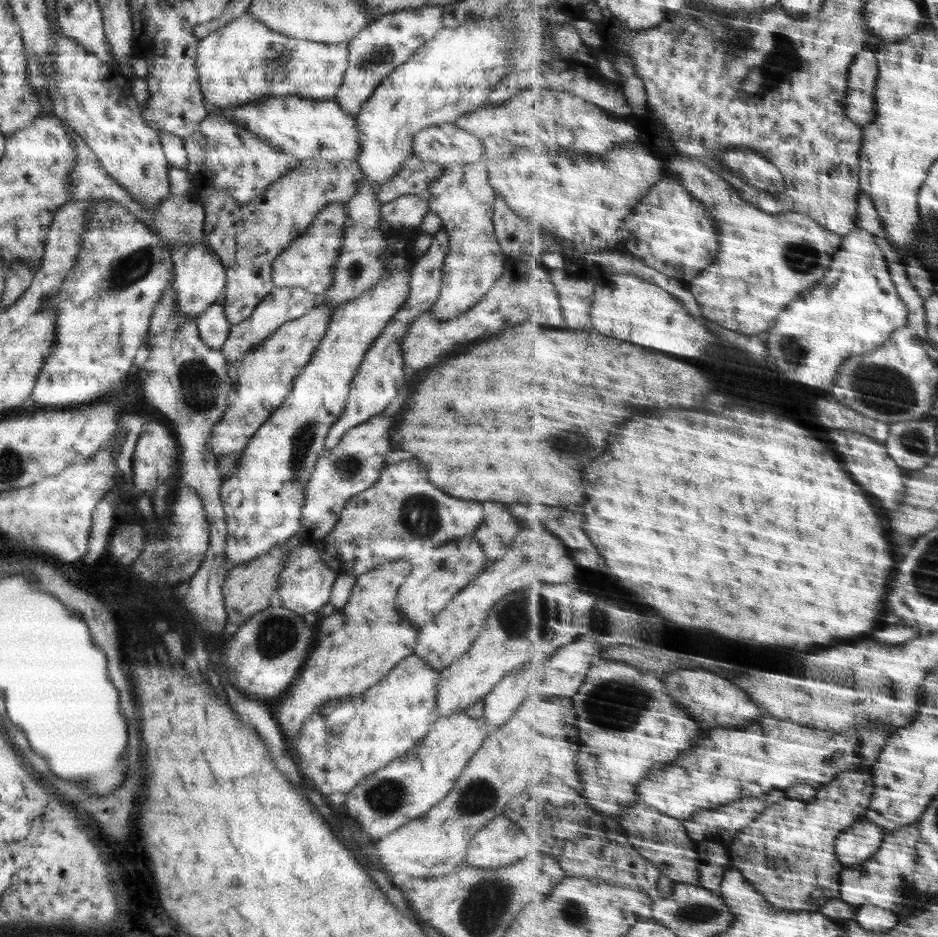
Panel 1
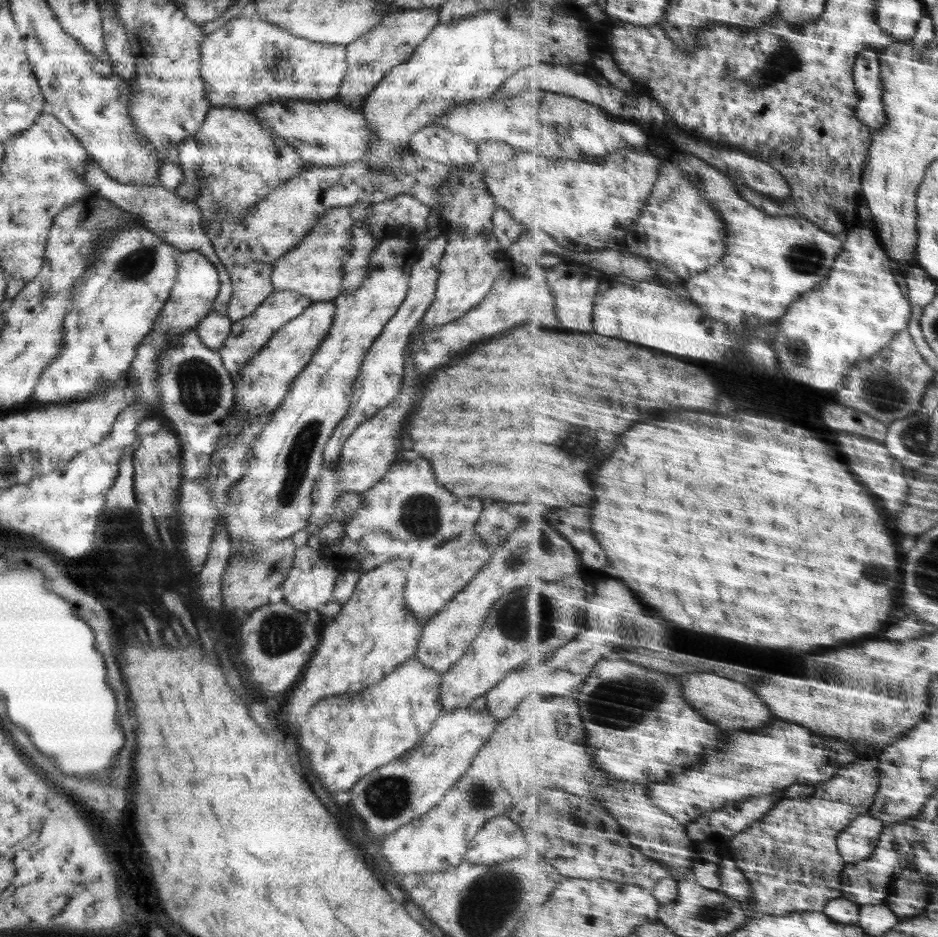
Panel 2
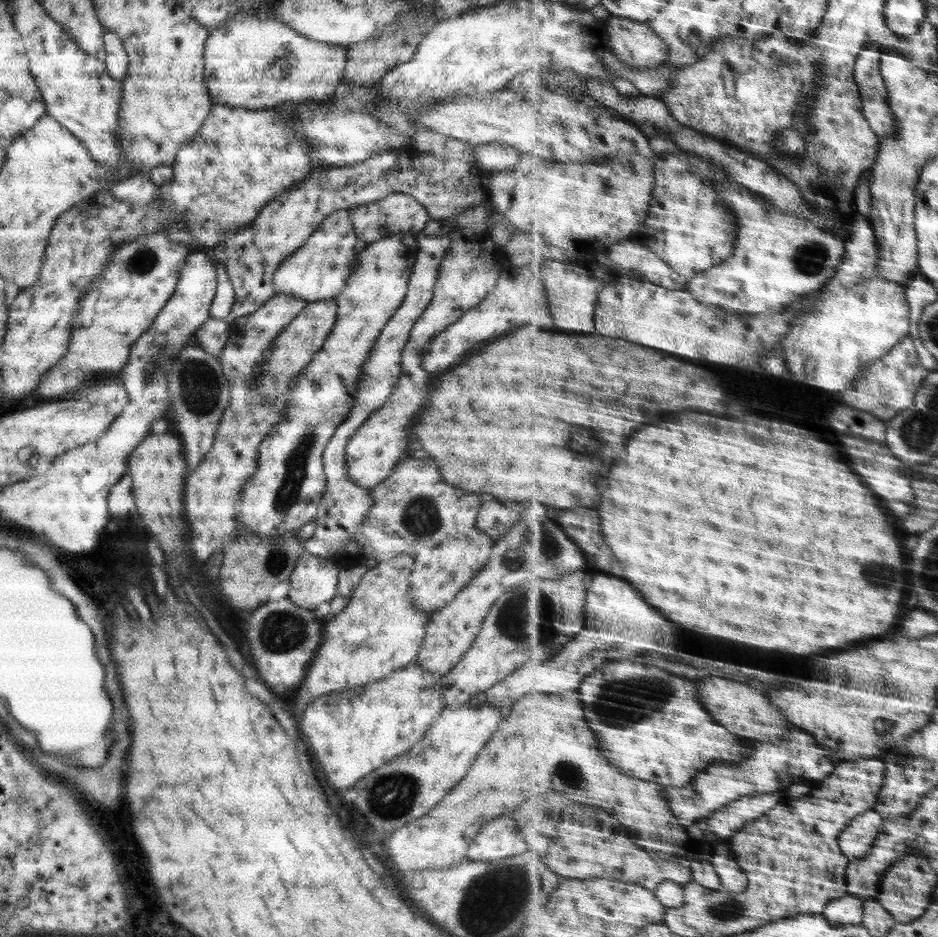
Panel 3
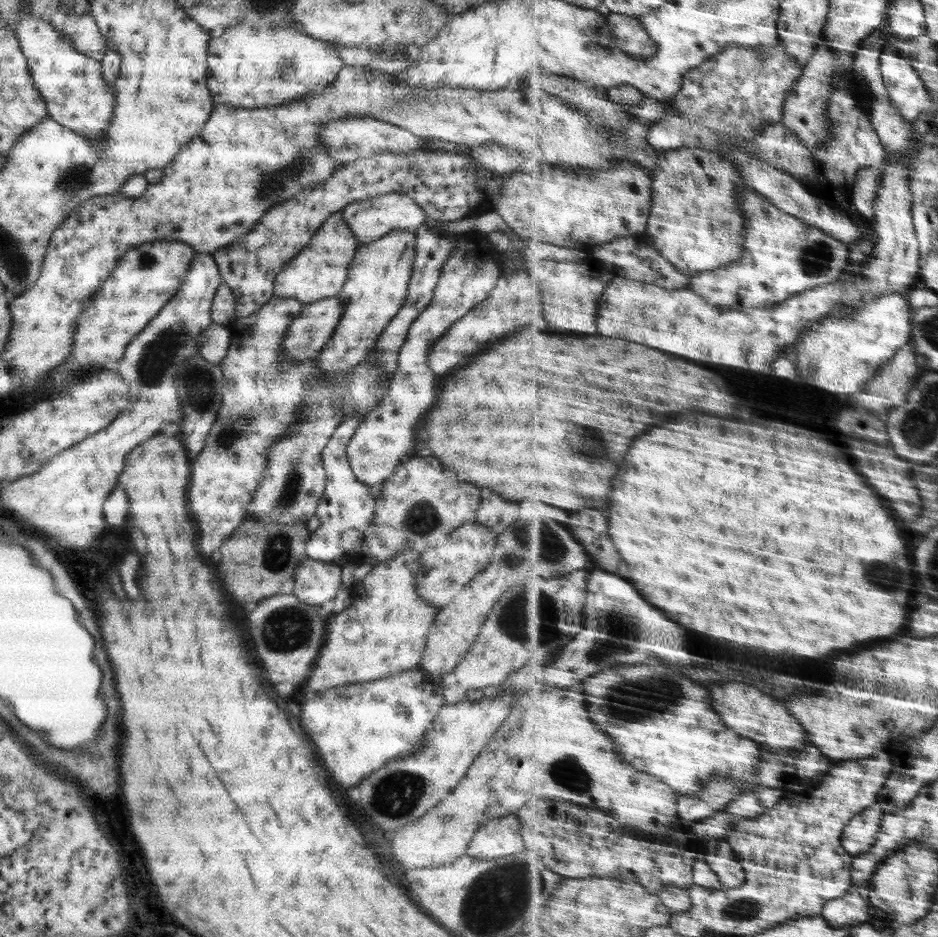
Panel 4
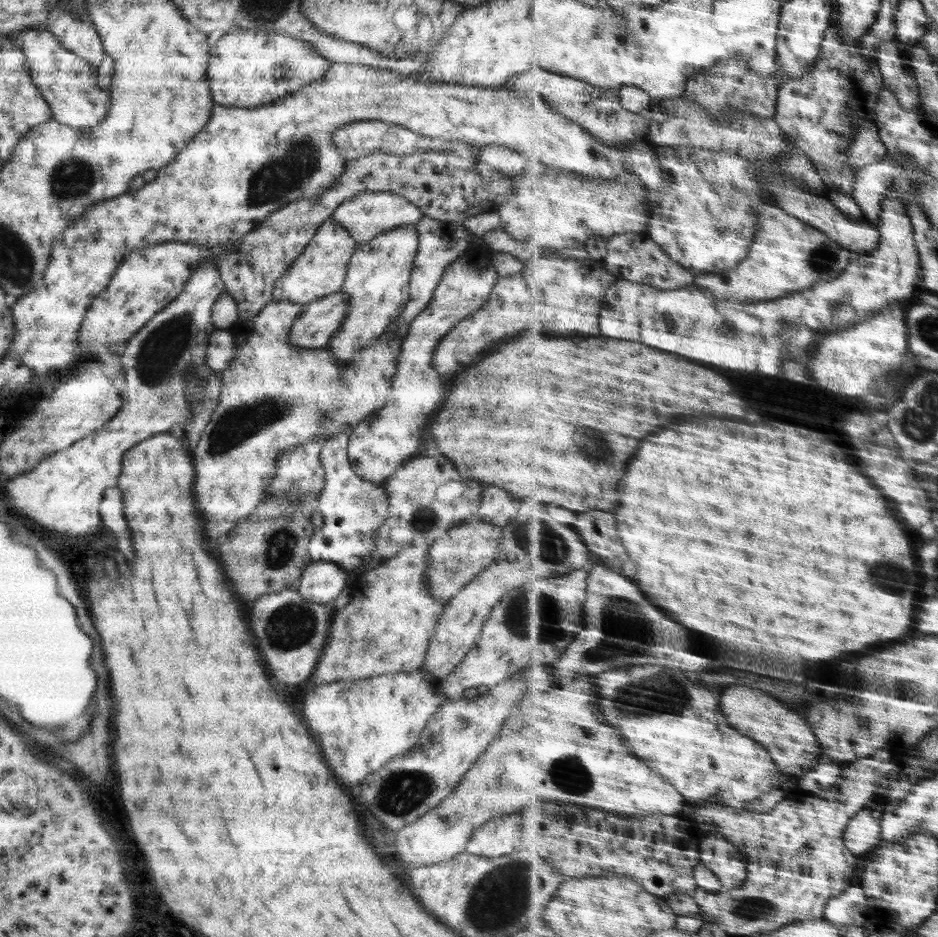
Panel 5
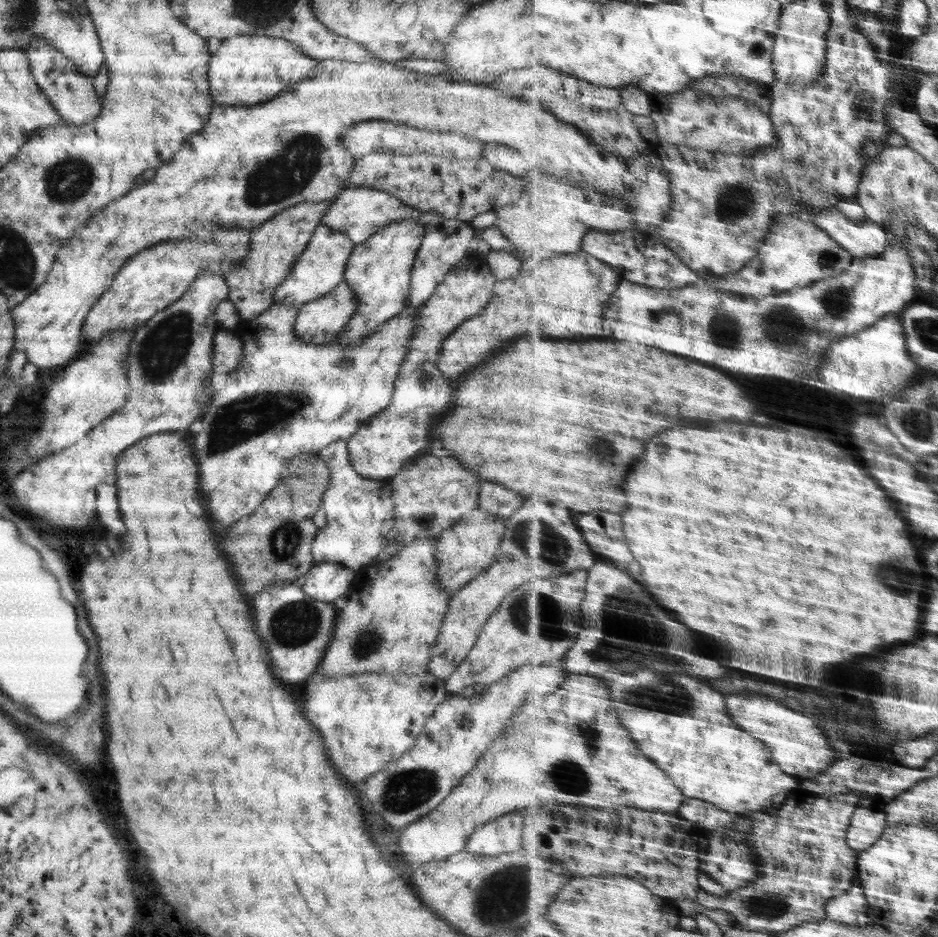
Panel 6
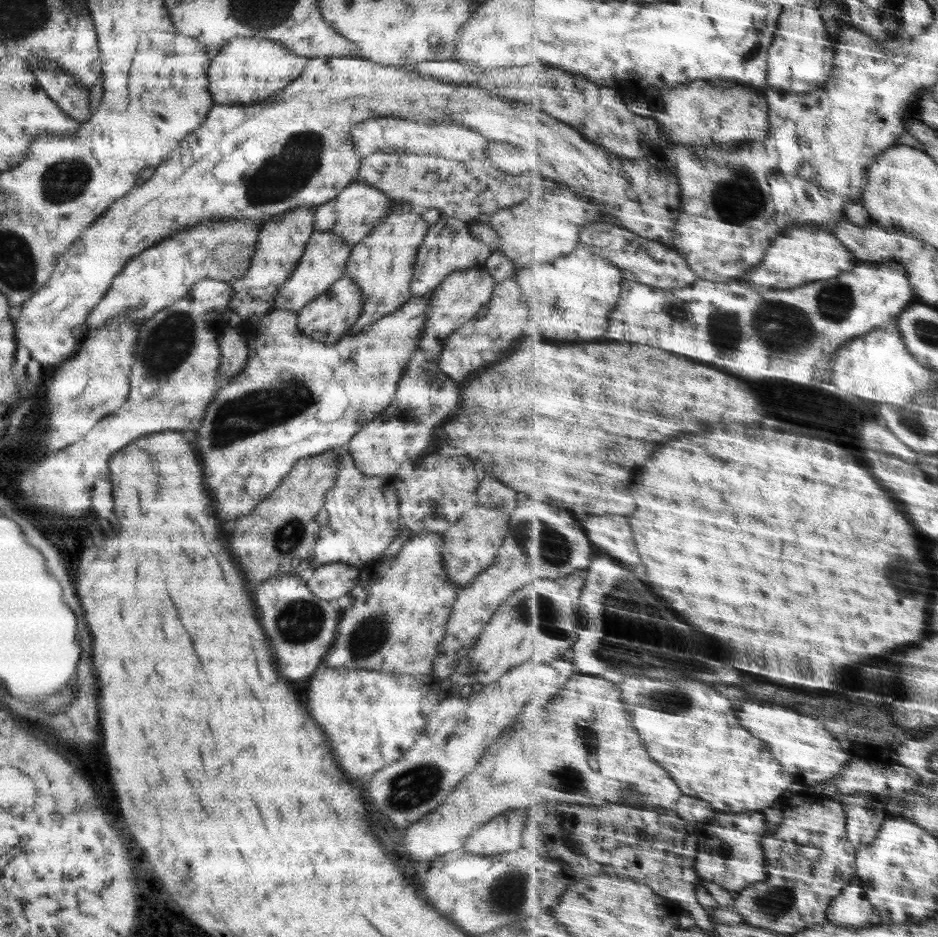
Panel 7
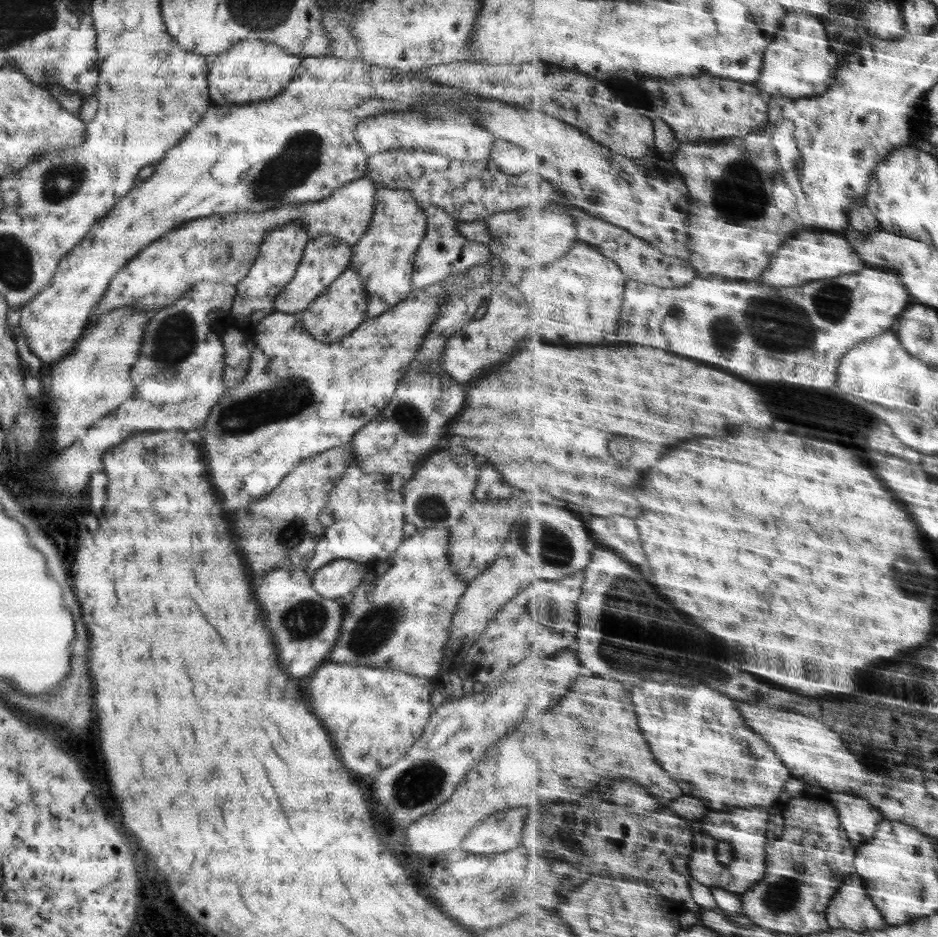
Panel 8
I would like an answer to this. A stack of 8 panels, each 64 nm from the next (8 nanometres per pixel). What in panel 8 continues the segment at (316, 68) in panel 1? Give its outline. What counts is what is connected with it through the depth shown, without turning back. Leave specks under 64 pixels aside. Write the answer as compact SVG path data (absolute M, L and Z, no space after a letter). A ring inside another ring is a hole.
M255 39L236 41L226 52L215 56L207 72L208 97L214 104L245 105L269 99L286 87L300 61L276 44Z

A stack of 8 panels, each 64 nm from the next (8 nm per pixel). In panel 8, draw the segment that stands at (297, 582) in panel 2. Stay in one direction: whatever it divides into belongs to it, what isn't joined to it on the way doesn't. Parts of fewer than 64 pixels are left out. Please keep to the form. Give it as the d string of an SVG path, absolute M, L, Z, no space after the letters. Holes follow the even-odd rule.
M337 559L323 566L320 566L310 576L310 581L314 591L323 599L334 599L339 601L341 596L349 594L361 582L366 564L356 563L352 560Z

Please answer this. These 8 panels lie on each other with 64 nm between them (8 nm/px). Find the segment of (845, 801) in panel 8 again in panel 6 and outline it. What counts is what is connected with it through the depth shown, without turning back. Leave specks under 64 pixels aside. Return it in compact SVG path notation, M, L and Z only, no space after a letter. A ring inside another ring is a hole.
M872 796L862 798L850 820L847 844L857 852L874 847L887 827L886 803Z

